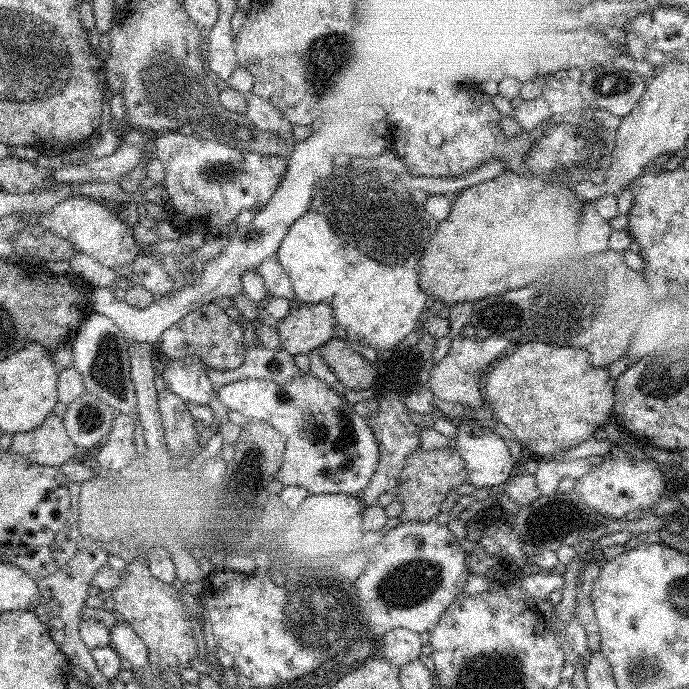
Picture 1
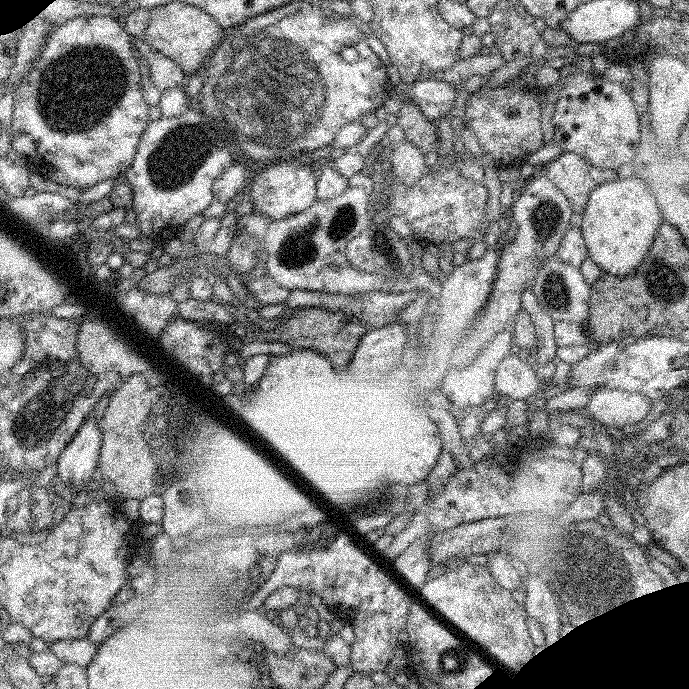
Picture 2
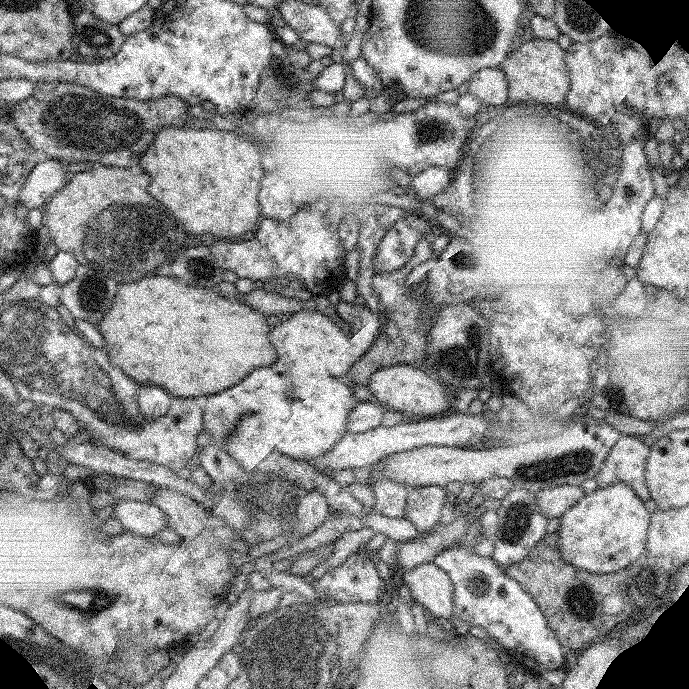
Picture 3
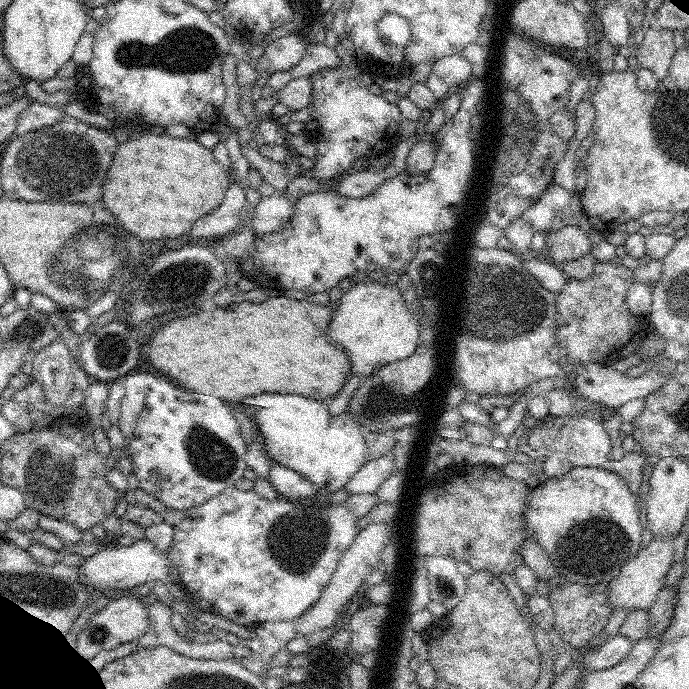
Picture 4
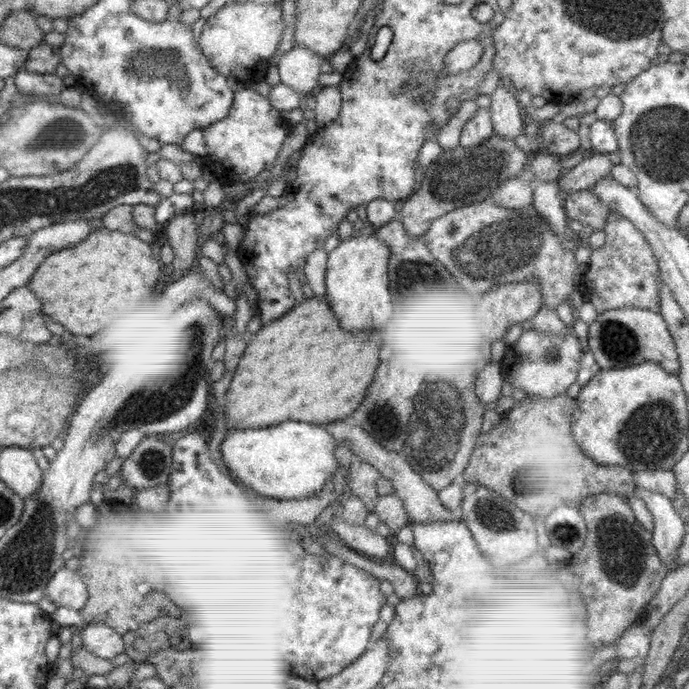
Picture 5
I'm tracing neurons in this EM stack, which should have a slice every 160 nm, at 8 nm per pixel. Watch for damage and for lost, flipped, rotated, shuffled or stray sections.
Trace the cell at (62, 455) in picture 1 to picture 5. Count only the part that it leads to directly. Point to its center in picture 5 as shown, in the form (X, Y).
(620, 338)

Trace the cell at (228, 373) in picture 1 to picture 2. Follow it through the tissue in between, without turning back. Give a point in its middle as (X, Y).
(376, 308)

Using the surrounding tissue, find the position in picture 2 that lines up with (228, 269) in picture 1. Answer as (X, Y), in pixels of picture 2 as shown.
(453, 396)

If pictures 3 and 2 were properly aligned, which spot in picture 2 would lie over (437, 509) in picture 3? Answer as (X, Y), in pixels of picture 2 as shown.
(514, 376)

